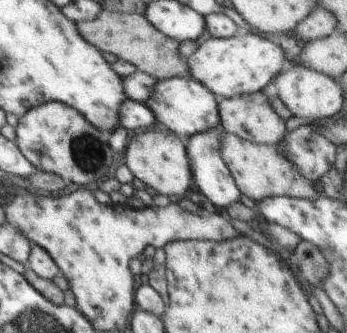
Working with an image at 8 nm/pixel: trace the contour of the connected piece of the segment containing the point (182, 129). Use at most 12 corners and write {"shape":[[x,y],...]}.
{"shape":[[192,77],[158,80],[145,103],[180,137],[221,127],[218,100]]}

